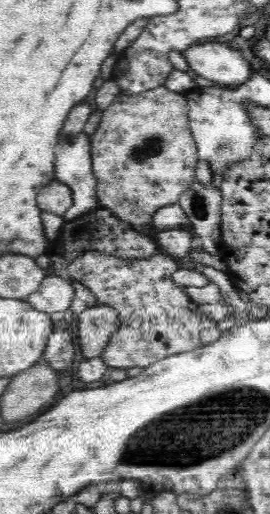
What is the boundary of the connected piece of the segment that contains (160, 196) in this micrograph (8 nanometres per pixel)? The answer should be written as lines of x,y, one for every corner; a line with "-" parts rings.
164,85
153,88
152,90
145,90
140,94
120,94
103,111
97,113
91,124
94,128
92,143
93,146
95,146
92,150
92,163
97,180
96,198
99,208
107,208
109,212
119,218
121,222
127,222
135,232
146,232
146,230
152,228
152,218
158,208
179,203
180,196
194,184
195,171
199,162
197,145
192,137
189,122
189,108
186,93
172,92
172,90
168,90

